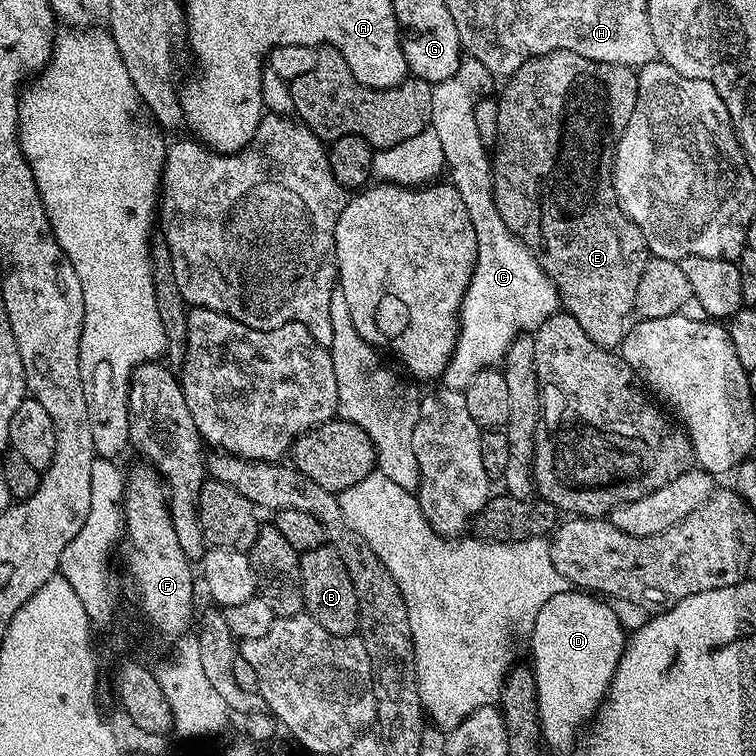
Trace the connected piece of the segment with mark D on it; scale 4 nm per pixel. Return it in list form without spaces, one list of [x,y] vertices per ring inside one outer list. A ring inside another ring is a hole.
[[[569,590],[562,594],[554,594],[554,598],[550,598],[550,602],[546,602],[546,606],[542,606],[536,610],[536,620],[532,623],[530,635],[532,635],[532,660],[530,659],[530,667],[536,679],[536,705],[538,706],[538,718],[540,719],[540,731],[543,743],[547,747],[549,744],[552,748],[569,747],[568,749],[571,749],[578,740],[578,732],[576,736],[576,724],[581,724],[581,726],[587,725],[592,717],[596,715],[596,712],[600,708],[600,703],[604,701],[604,695],[607,694],[610,682],[614,678],[614,670],[624,653],[626,633],[623,626],[618,622],[618,614],[614,614],[611,603],[605,602],[599,595],[589,594],[584,590]]]

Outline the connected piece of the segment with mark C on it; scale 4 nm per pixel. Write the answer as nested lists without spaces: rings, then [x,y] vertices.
[[[471,58],[461,59],[458,70],[444,82],[438,82],[432,90],[432,129],[442,141],[442,154],[446,165],[446,176],[458,190],[462,202],[466,205],[466,214],[470,214],[470,222],[474,226],[474,234],[478,242],[476,251],[476,265],[474,274],[470,278],[470,286],[464,295],[464,301],[460,307],[460,326],[456,334],[456,349],[448,359],[448,365],[444,368],[442,377],[443,387],[453,388],[463,392],[466,386],[470,386],[470,378],[478,374],[483,368],[499,365],[508,353],[509,346],[520,333],[531,333],[546,318],[558,311],[561,307],[560,293],[552,284],[552,280],[542,270],[542,266],[534,258],[523,242],[502,222],[498,214],[498,206],[494,206],[494,194],[492,193],[492,162],[490,152],[484,146],[479,137],[478,125],[475,122],[475,106],[477,99],[483,97],[488,87],[494,83],[492,73],[482,66],[482,62]]]

